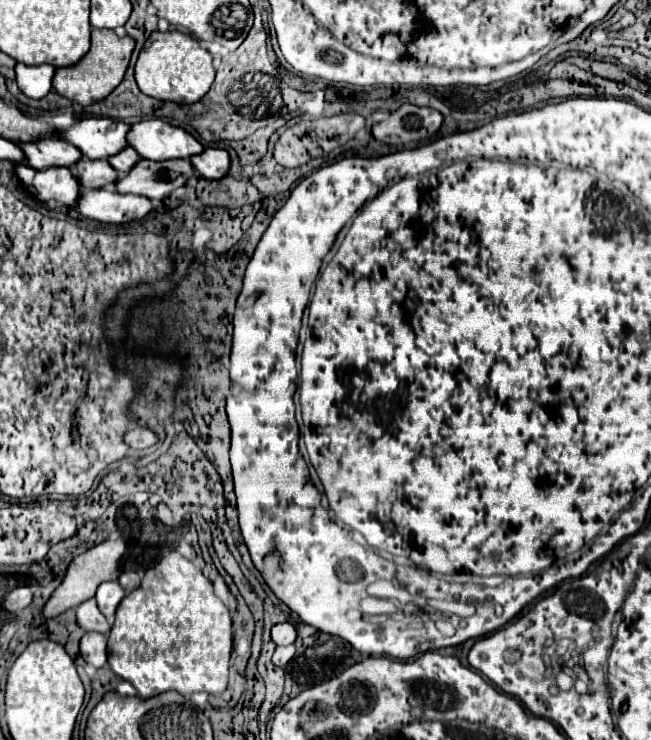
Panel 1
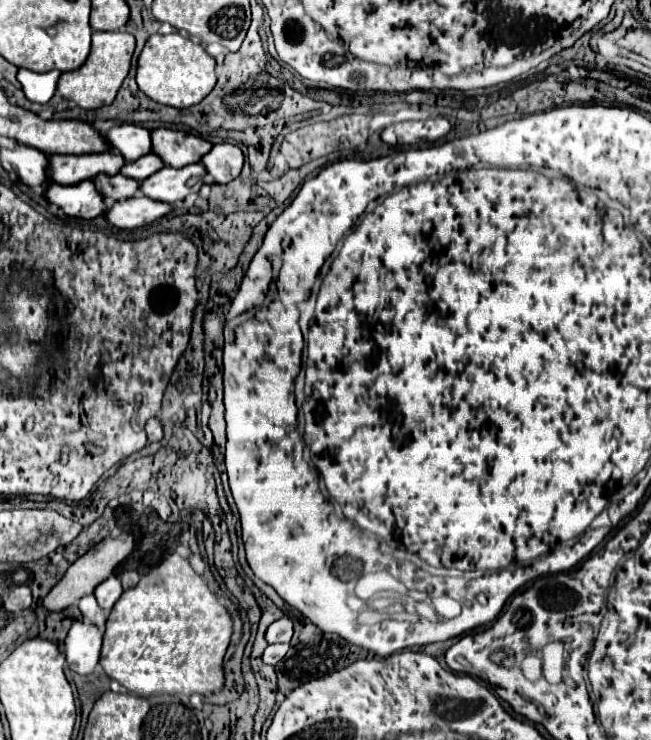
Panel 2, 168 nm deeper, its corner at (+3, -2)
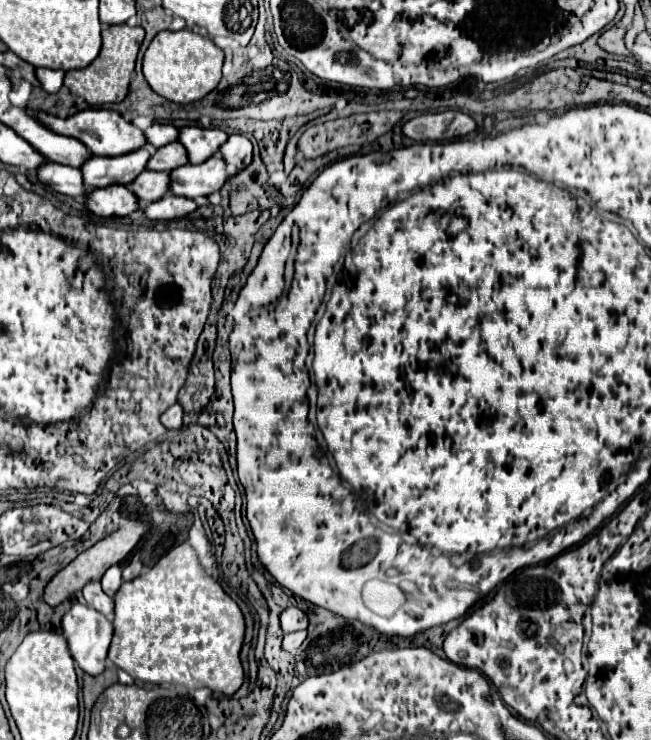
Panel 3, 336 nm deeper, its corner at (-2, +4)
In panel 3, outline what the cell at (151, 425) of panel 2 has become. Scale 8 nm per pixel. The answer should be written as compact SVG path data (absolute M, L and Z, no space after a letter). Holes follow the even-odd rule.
M174 404L174 406L170 406L164 414L162 414L162 424L166 426L166 428L180 428L182 426L182 416L184 416L184 410L182 410L182 406L180 404Z

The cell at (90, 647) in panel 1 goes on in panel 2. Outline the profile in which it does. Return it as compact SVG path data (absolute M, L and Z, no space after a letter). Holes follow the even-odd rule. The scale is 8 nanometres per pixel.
M75 622L65 640L67 664L77 674L91 674L99 664L103 634L93 624Z

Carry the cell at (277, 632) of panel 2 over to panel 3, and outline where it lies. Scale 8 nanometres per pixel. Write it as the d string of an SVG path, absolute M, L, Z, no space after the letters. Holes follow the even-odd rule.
M288 606L282 616L280 616L280 624L284 632L294 632L294 630L302 630L308 628L308 616L296 608L296 606Z

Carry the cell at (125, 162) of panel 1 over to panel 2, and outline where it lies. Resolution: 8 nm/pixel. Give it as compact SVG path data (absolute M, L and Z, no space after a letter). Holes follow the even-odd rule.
M147 154L147 156L143 156L143 158L135 160L135 162L123 164L121 174L123 174L123 176L131 176L131 178L135 178L135 180L141 182L141 180L145 180L147 176L155 174L157 170L161 170L161 168L163 168L161 158L155 156L155 154Z

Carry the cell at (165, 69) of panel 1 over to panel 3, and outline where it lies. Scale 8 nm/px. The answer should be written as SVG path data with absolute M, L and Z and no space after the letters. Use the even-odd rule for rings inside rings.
M188 28L178 32L162 30L154 36L144 54L144 76L156 94L178 104L190 104L218 86L222 78L222 62L224 52L210 38L194 34Z

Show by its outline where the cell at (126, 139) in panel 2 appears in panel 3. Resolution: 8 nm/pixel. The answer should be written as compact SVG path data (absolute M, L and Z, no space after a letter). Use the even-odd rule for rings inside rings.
M154 124L152 128L146 130L146 138L148 138L148 144L160 148L160 146L166 146L174 140L178 140L178 128L172 126L172 124Z

